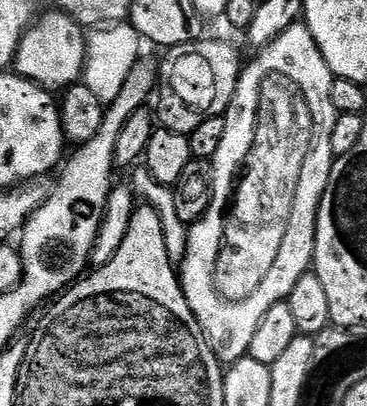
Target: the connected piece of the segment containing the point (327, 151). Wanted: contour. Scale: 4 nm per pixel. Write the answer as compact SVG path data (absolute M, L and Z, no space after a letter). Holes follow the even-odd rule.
M305 24L292 25L284 32L280 32L280 36L272 40L272 44L268 44L253 56L254 62L248 62L242 73L238 75L238 87L224 115L226 123L222 126L222 139L214 150L214 158L212 157L210 192L216 192L216 196L210 196L210 198L216 198L216 200L210 200L208 212L204 212L202 220L189 227L187 234L190 235L186 238L186 255L182 258L182 266L180 262L180 281L184 296L188 300L188 308L192 308L200 328L206 333L210 345L214 347L214 355L223 364L235 362L249 355L252 336L256 336L256 328L260 328L260 320L264 320L268 308L272 308L272 304L277 302L286 301L292 288L296 288L296 280L300 280L300 276L304 276L311 269L314 260L314 233L318 219L318 205L324 196L324 188L328 188L328 180L335 160L332 152L332 128L336 124L338 113L332 108L330 97L336 76L328 68L312 32ZM272 70L280 70L282 74L294 78L304 88L310 100L310 114L316 116L316 126L314 126L316 134L312 142L312 154L304 170L302 200L298 202L280 258L276 260L262 288L252 296L252 304L248 300L244 306L242 304L230 306L218 300L216 294L212 292L212 270L214 270L214 258L216 258L218 242L220 242L220 212L222 212L226 194L230 190L232 172L244 158L246 146L252 140L258 82L262 80L266 72L272 72Z

